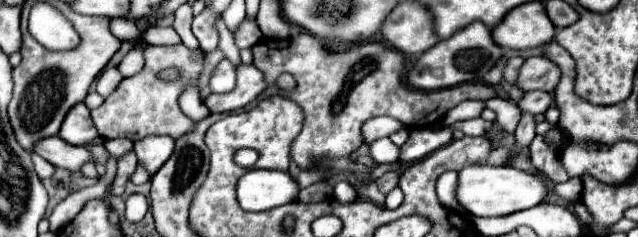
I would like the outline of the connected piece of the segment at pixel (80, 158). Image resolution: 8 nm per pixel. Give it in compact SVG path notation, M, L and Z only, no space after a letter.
M47 137L45 141L39 141L35 153L39 153L43 159L53 163L55 167L61 167L67 171L81 171L81 167L89 161L97 163L95 155L87 147L69 145L61 141L61 137Z

